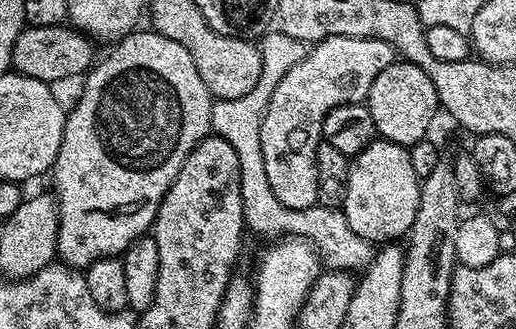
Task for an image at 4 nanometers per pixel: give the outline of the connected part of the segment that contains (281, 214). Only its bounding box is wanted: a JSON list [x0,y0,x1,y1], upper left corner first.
[212,30,374,270]

